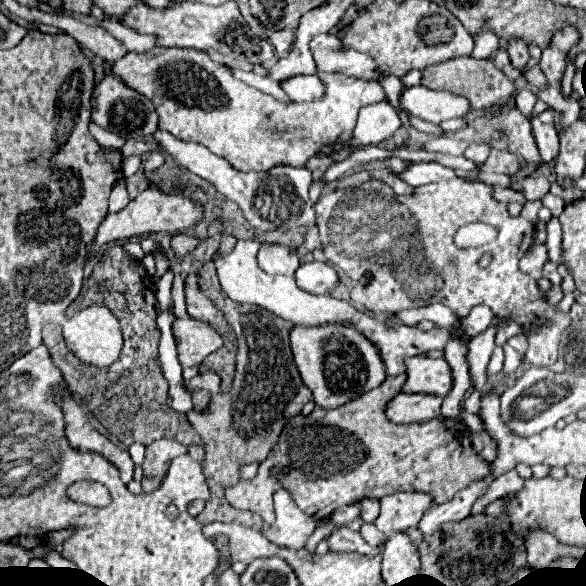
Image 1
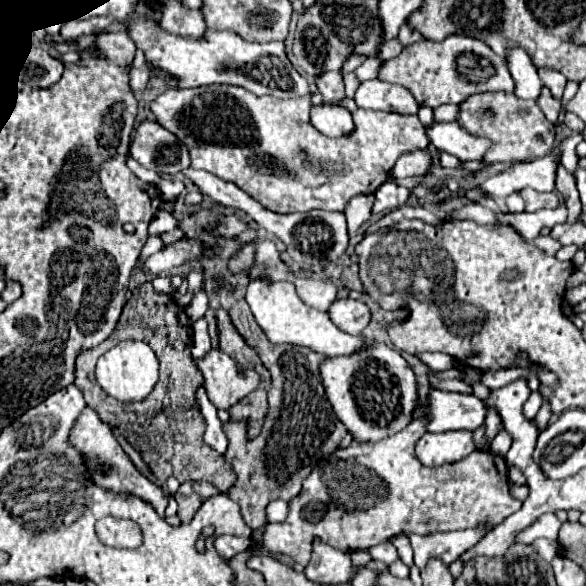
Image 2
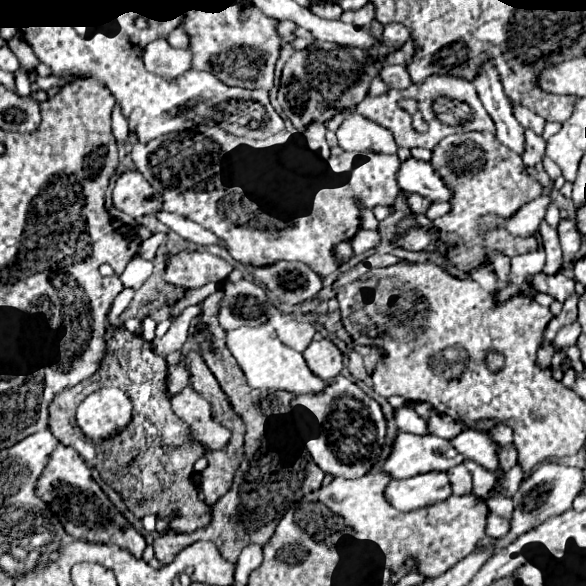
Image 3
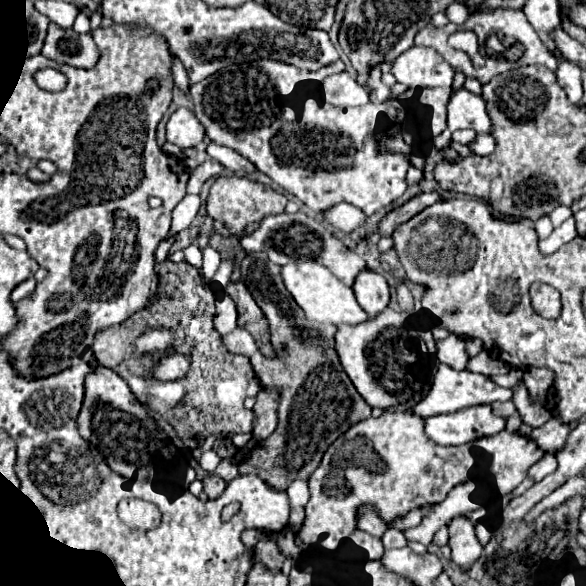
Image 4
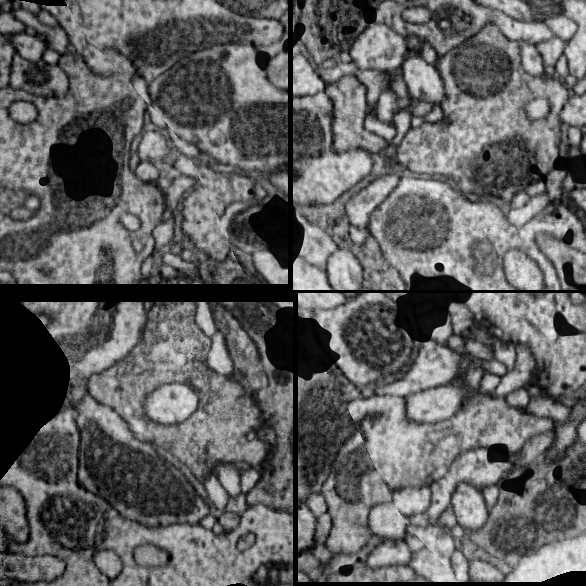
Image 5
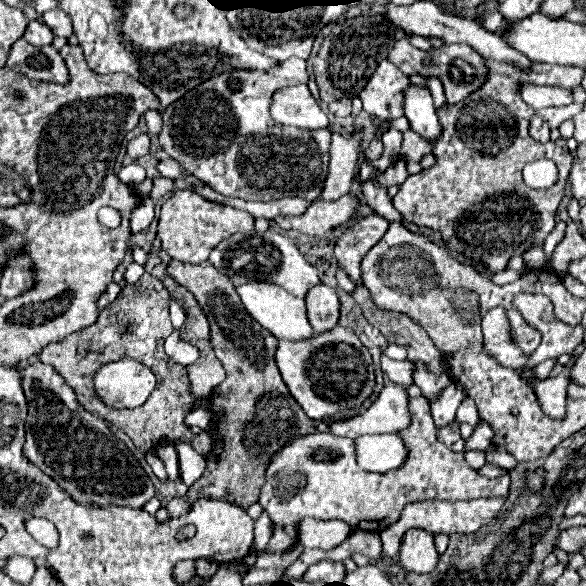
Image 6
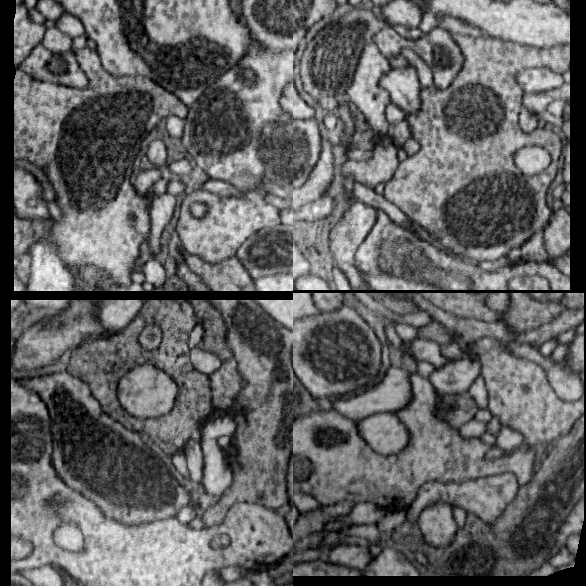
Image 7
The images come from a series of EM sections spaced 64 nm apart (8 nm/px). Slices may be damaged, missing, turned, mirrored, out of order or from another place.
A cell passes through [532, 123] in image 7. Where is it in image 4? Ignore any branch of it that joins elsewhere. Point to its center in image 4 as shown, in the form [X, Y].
[569, 76]

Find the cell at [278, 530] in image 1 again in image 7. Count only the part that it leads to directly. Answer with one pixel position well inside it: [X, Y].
[357, 557]

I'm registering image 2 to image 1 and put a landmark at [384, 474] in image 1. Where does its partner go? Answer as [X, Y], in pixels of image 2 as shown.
[419, 513]

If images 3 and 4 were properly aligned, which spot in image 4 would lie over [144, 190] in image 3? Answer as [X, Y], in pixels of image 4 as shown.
[197, 124]

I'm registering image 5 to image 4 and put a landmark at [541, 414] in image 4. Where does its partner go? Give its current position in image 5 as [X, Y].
[535, 382]

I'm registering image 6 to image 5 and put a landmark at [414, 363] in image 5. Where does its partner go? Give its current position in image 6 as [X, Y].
[379, 409]

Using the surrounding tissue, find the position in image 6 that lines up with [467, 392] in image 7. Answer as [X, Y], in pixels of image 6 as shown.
[454, 413]

